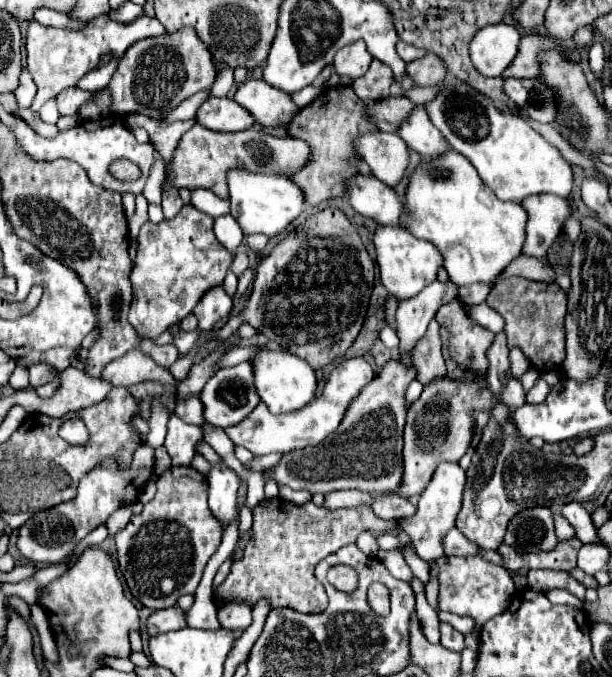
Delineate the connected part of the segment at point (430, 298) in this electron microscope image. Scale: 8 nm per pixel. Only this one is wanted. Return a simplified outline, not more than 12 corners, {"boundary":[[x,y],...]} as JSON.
{"boundary":[[434,282],[396,310],[398,360],[412,350],[440,306],[458,300],[454,284]]}

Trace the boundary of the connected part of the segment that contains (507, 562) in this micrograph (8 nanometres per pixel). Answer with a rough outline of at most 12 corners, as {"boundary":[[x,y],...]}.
{"boundary":[[502,544],[498,552],[504,556],[508,570],[520,570],[526,566],[526,558]]}

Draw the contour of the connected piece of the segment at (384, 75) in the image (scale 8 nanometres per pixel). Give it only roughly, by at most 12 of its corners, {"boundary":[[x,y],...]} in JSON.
{"boundary":[[374,58],[352,82],[360,100],[388,98],[392,70]]}

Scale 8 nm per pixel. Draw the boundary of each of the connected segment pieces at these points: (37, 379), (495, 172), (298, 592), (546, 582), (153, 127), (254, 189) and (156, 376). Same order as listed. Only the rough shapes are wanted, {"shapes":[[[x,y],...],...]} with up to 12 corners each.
{"shapes":[[[32,364],[30,386],[48,384],[56,376],[50,364]],[[470,86],[426,104],[500,200],[566,198],[572,166]],[[264,498],[216,606],[326,610],[312,576],[360,532],[402,532],[368,506]],[[530,570],[528,588],[564,589],[584,600],[584,586],[564,570]],[[128,114],[130,130],[144,128],[164,162],[172,158],[190,120],[154,120]],[[228,174],[244,236],[284,234],[304,212],[286,176]],[[139,348],[102,370],[102,378],[124,388],[154,380],[176,396],[178,380]]]}

